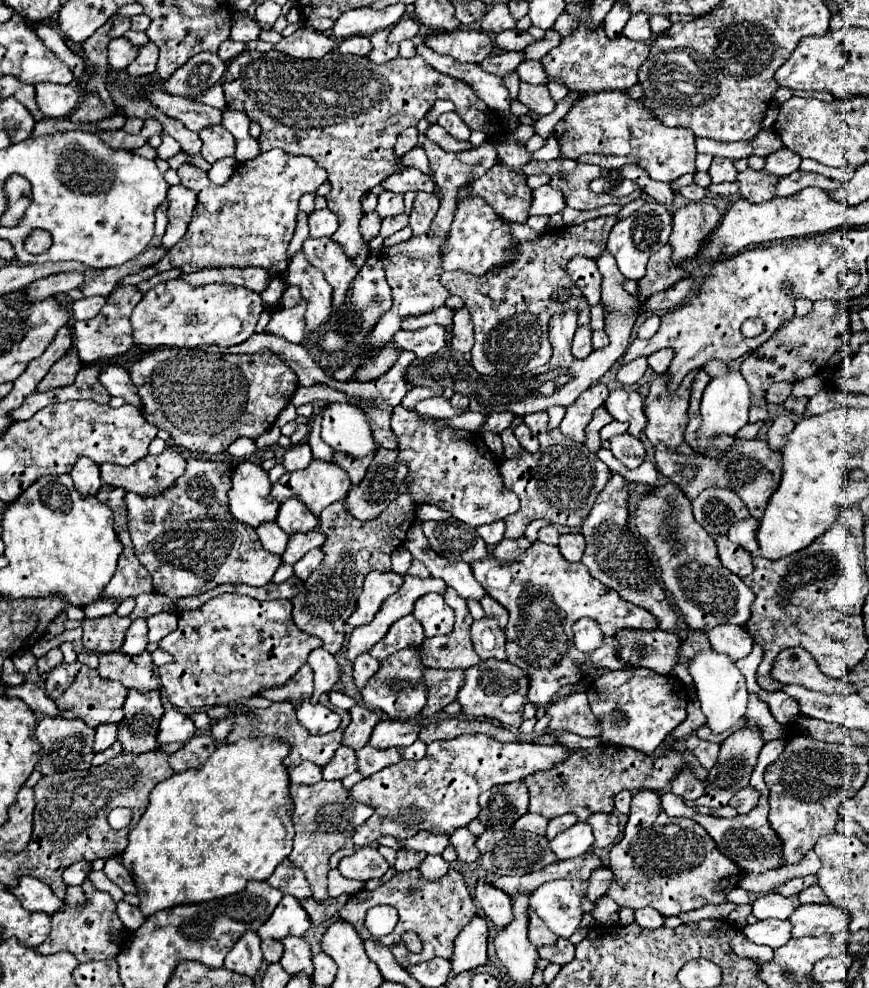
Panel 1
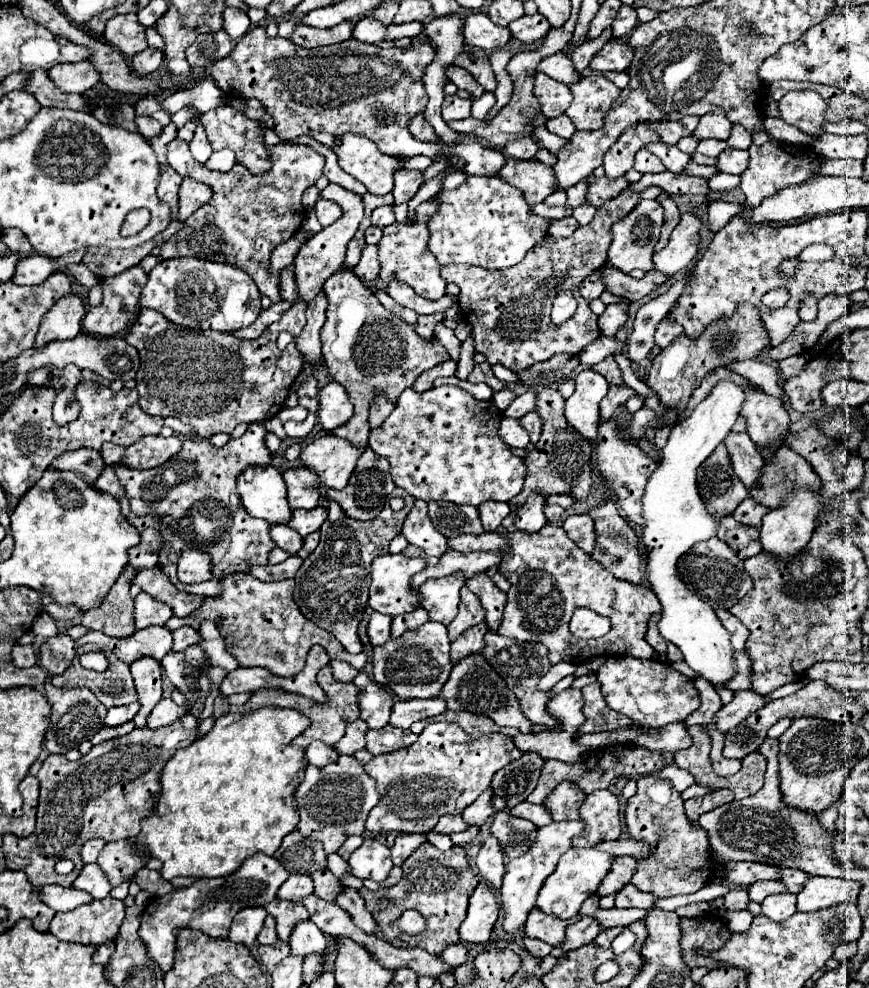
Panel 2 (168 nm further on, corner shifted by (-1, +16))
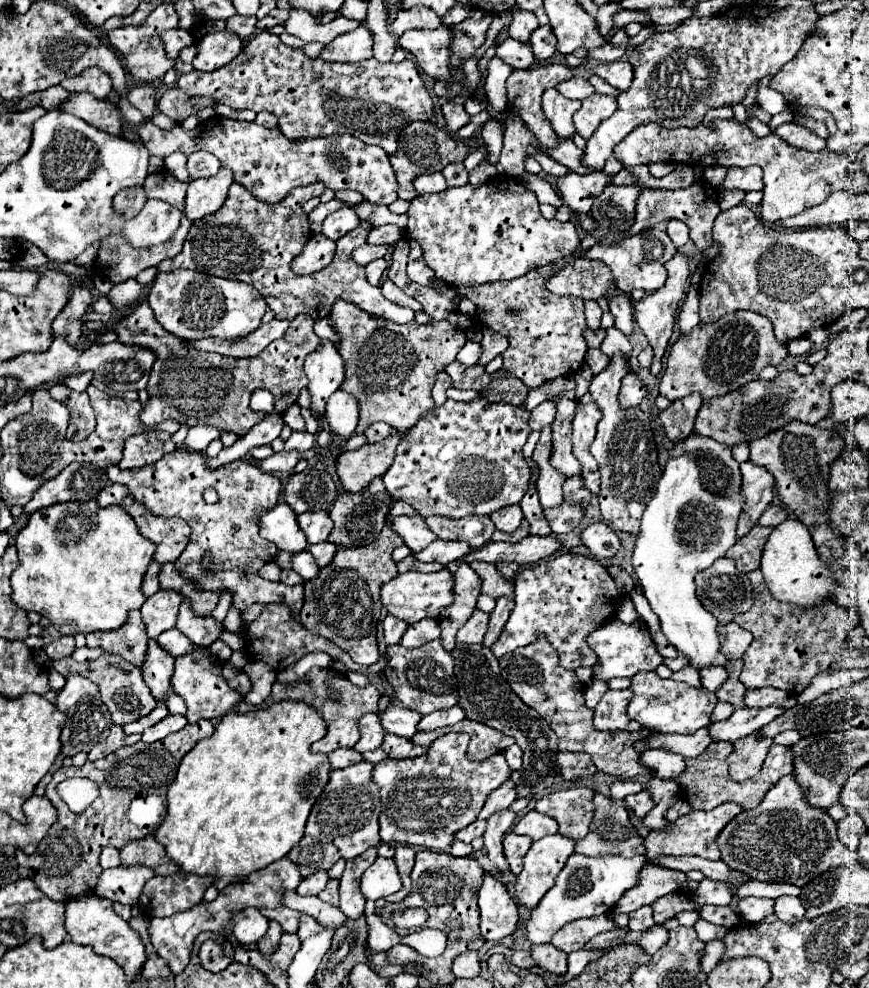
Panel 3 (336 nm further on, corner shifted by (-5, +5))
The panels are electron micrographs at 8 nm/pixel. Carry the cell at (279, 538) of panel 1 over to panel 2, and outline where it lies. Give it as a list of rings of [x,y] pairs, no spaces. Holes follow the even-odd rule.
[[[273,524],[271,526],[271,540],[279,548],[283,548],[285,552],[289,552],[289,554],[297,554],[297,550],[303,544],[303,538],[295,530],[291,530],[289,526],[285,526],[285,524]]]

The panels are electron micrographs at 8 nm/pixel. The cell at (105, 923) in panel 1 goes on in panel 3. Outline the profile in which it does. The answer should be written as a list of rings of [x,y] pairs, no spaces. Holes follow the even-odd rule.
[[[153,835],[129,841],[121,849],[121,855],[123,855],[123,865],[137,865],[137,863],[147,865],[155,869],[157,875],[173,875],[181,869],[167,857],[165,847],[159,841],[155,841]]]

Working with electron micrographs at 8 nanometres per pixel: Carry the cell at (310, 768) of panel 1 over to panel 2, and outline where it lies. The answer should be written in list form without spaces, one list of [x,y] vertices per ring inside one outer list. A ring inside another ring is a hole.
[[[313,742],[313,744],[309,744],[305,748],[305,760],[311,766],[323,768],[325,764],[337,760],[337,752],[335,752],[335,748],[331,748],[331,746],[323,744],[323,742]]]

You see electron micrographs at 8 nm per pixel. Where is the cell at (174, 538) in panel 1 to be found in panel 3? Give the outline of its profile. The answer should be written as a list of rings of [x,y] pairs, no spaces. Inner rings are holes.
[[[181,449],[163,455],[153,465],[145,465],[145,467],[139,467],[139,469],[127,469],[127,471],[119,469],[117,465],[109,465],[105,471],[107,471],[107,477],[113,483],[125,485],[135,495],[135,501],[137,503],[145,503],[145,507],[153,515],[159,515],[159,517],[181,517],[181,519],[187,521],[187,525],[191,527],[191,541],[189,541],[189,545],[185,547],[185,551],[179,555],[179,559],[175,563],[175,569],[181,575],[185,575],[187,579],[191,579],[193,583],[197,583],[205,591],[215,591],[215,593],[233,591],[233,605],[237,609],[245,609],[245,607],[249,607],[253,603],[283,603],[283,605],[291,607],[295,621],[301,621],[299,619],[299,613],[301,613],[303,601],[305,601],[304,582],[289,586],[285,585],[285,583],[265,581],[265,579],[261,579],[257,575],[257,571],[265,563],[273,561],[277,557],[277,551],[279,551],[273,543],[269,543],[267,539],[261,539],[261,535],[259,535],[259,515],[261,515],[261,511],[273,509],[279,503],[281,481],[275,475],[265,473],[265,471],[257,469],[255,465],[249,465],[249,463],[245,463],[241,459],[233,461],[229,465],[217,467],[217,469],[209,469],[205,465],[205,455],[203,453],[197,453],[197,451],[181,451]],[[207,487],[215,487],[217,489],[219,503],[207,505],[203,501],[203,491]],[[207,551],[211,553],[211,569],[205,569],[203,563],[201,563],[203,561],[203,555]]]

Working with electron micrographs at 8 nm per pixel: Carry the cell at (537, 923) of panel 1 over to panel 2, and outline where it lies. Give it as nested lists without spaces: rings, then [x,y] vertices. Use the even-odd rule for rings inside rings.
[[[533,908],[529,918],[527,918],[527,924],[525,924],[525,936],[543,940],[543,942],[547,942],[551,946],[557,946],[559,942],[563,942],[565,928],[578,922],[581,918],[582,916],[577,914],[569,920],[559,920],[555,916],[549,916],[549,914],[541,912],[539,908]]]

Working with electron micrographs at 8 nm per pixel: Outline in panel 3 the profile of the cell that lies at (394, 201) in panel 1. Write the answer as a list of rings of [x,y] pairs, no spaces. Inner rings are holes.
[[[429,173],[429,175],[421,175],[419,179],[415,179],[415,189],[419,195],[439,193],[439,191],[447,189],[447,181],[445,181],[443,173]]]

